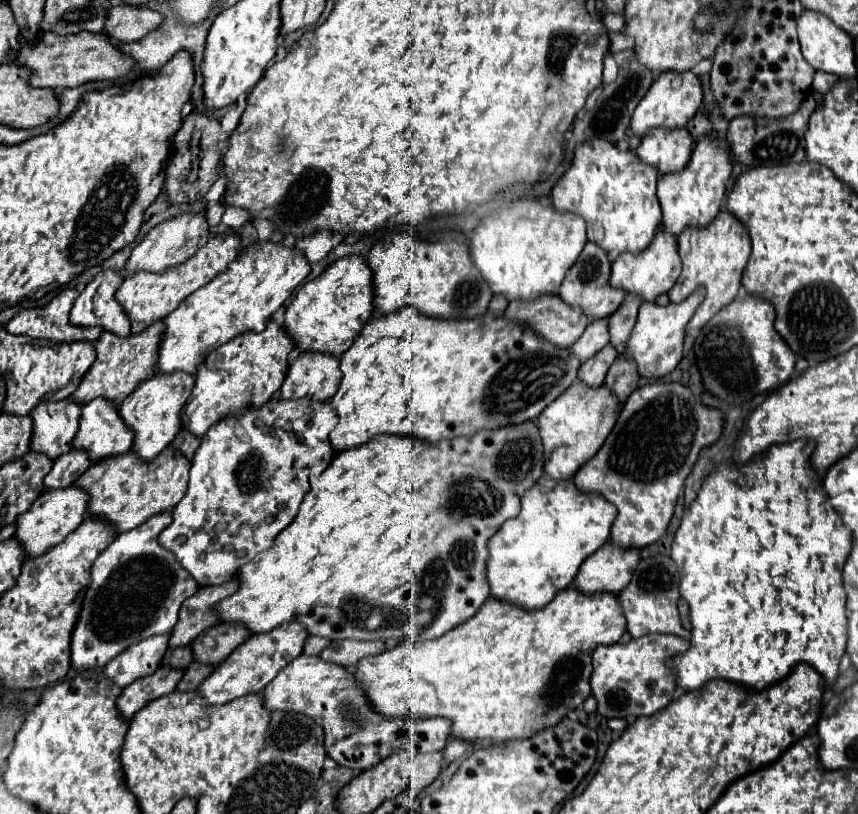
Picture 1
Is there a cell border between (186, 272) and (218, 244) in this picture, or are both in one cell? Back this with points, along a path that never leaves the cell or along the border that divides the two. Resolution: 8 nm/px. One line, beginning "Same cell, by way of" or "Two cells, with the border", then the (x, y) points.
Same cell, by way of (201, 253)

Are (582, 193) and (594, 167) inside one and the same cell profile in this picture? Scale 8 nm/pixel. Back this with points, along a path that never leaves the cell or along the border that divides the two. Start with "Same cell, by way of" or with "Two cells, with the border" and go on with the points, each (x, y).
Same cell, by way of (594, 182)

